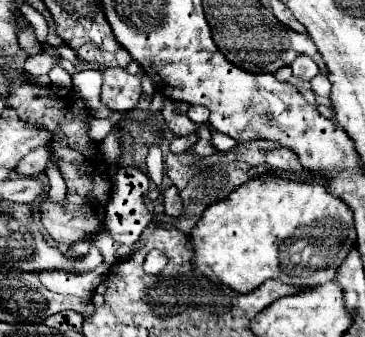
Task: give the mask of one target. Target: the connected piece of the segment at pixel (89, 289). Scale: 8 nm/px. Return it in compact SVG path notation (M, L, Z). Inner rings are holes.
M104 265L86 271L86 273L74 273L74 271L42 271L40 281L46 289L60 295L74 295L82 301L90 301L94 289L100 281L104 281L104 275L108 269Z

